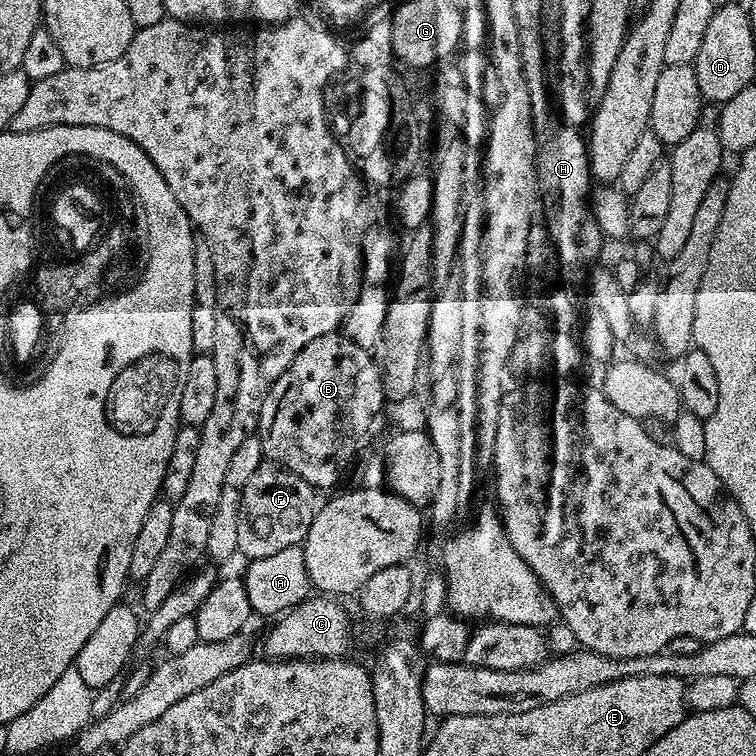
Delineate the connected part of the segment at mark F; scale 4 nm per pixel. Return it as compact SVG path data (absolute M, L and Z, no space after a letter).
M261 462L258 470L246 482L240 499L238 552L248 560L278 554L286 546L303 545L304 535L310 530L318 507L317 489L312 488L298 474L271 462Z

